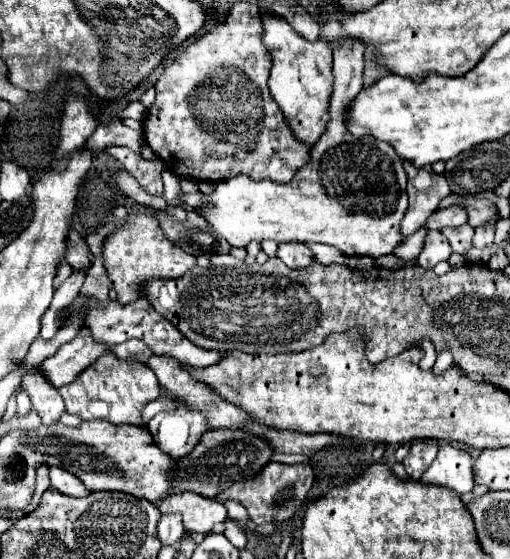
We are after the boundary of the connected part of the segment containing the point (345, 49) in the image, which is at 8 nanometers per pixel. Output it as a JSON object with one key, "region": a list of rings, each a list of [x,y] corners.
{"region":[[[331,40],[331,46],[333,46],[333,96],[329,98],[329,124],[325,128],[325,132],[321,134],[321,140],[317,140],[317,144],[311,148],[311,160],[305,168],[301,168],[297,172],[297,176],[289,182],[289,184],[275,184],[271,180],[259,180],[255,182],[253,178],[249,176],[235,176],[235,178],[229,178],[229,180],[221,180],[215,184],[215,192],[209,194],[209,200],[211,200],[211,208],[209,206],[203,206],[203,212],[205,212],[205,220],[213,226],[213,230],[223,236],[231,246],[247,246],[251,240],[255,242],[261,242],[261,240],[275,240],[275,242],[319,242],[319,244],[329,244],[329,246],[335,246],[339,248],[345,256],[369,256],[369,258],[379,258],[379,256],[387,256],[391,254],[397,246],[403,244],[403,236],[401,236],[401,216],[405,216],[407,212],[407,192],[405,192],[405,186],[407,186],[407,176],[405,176],[405,170],[403,170],[403,160],[393,152],[391,144],[385,144],[385,142],[377,142],[377,140],[371,140],[369,142],[375,142],[377,146],[371,146],[367,142],[363,142],[361,138],[355,138],[347,126],[345,126],[345,112],[349,108],[349,104],[355,100],[357,92],[361,92],[363,88],[363,48],[361,48],[361,40]]]}

